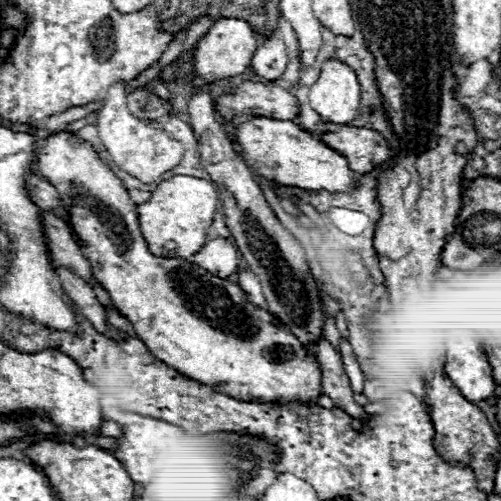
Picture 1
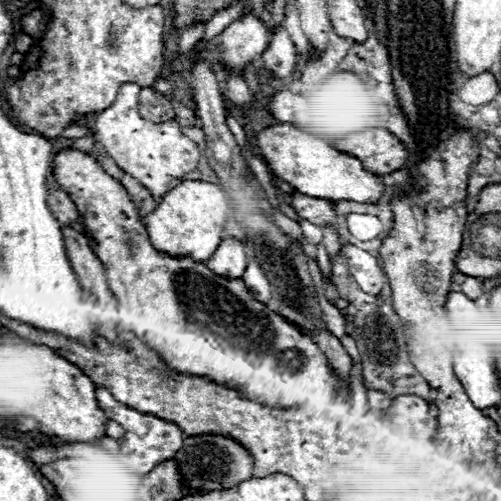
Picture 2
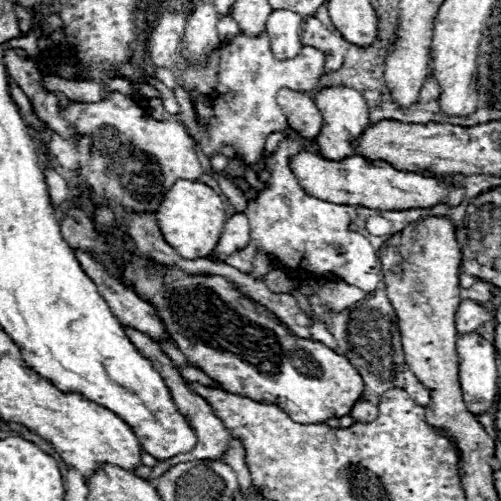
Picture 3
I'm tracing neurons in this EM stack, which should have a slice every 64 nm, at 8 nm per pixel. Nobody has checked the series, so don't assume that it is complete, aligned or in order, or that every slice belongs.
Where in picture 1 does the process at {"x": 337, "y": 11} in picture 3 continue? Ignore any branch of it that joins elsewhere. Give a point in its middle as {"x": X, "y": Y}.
{"x": 330, "y": 5}

